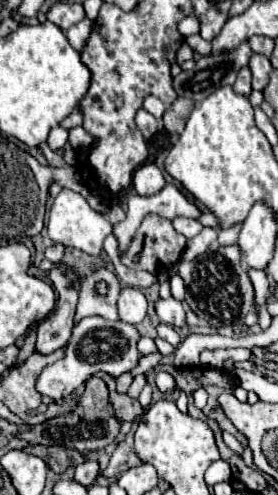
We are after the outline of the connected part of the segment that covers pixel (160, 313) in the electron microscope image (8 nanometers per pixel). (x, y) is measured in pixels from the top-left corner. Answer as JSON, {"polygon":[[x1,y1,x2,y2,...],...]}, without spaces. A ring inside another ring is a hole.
{"polygon":[[169,297,169,299,157,299,155,303,155,313,161,323,171,325,171,327,183,327,185,325,185,311,183,303]]}

